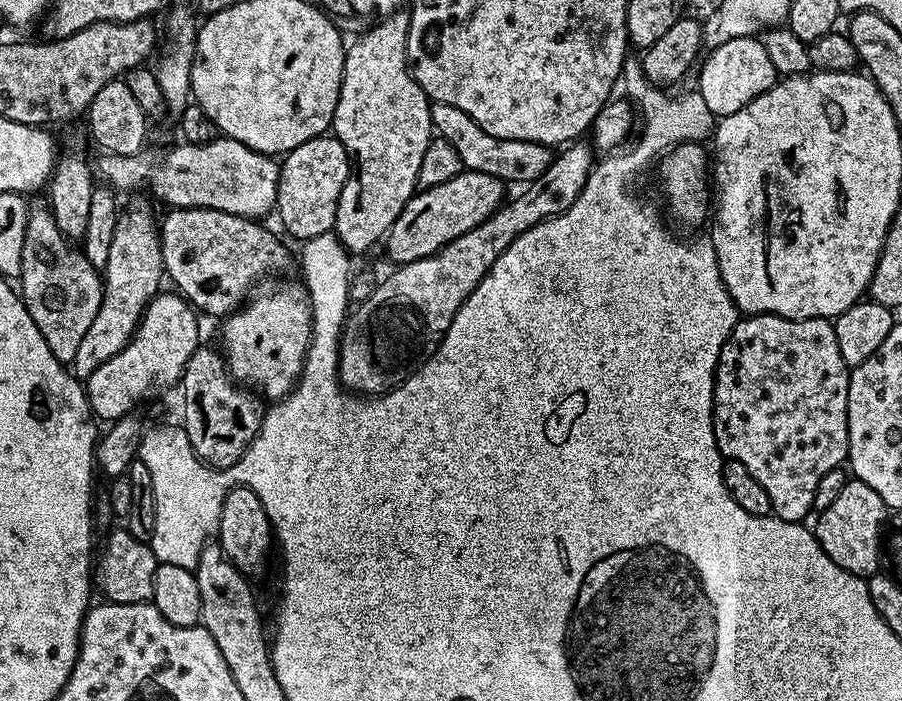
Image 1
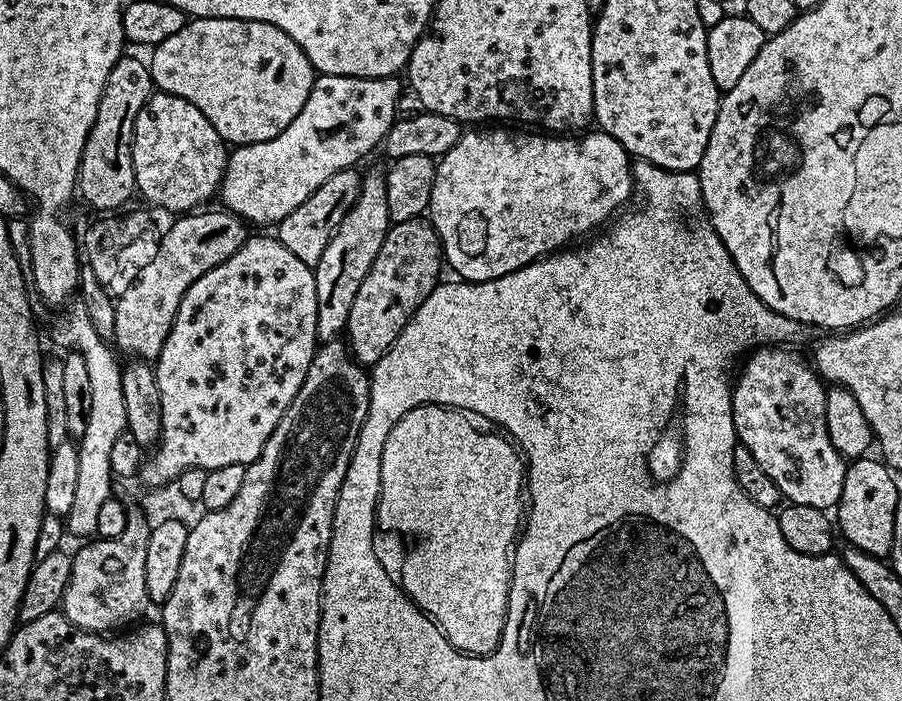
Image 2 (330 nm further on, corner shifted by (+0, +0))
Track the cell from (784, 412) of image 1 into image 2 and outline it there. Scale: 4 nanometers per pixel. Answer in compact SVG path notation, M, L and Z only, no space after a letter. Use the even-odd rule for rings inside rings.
M760 346L747 357L740 377L735 377L732 389L732 421L739 444L746 446L750 454L766 470L766 475L778 486L785 501L814 506L825 510L835 509L842 498L842 486L846 478L846 461L834 450L830 434L826 430L826 384L815 367L799 356L799 351L784 346Z

